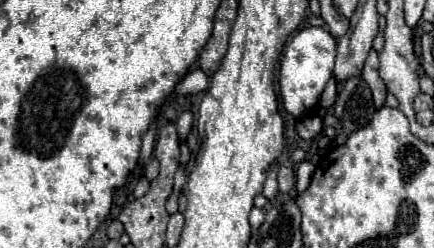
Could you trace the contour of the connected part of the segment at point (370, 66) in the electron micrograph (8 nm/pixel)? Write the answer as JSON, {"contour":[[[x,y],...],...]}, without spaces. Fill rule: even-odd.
{"contour":[[[370,50],[364,68],[362,68],[362,78],[368,82],[372,94],[374,94],[374,104],[376,108],[380,108],[384,104],[384,96],[386,96],[386,86],[378,74],[378,52]]]}

